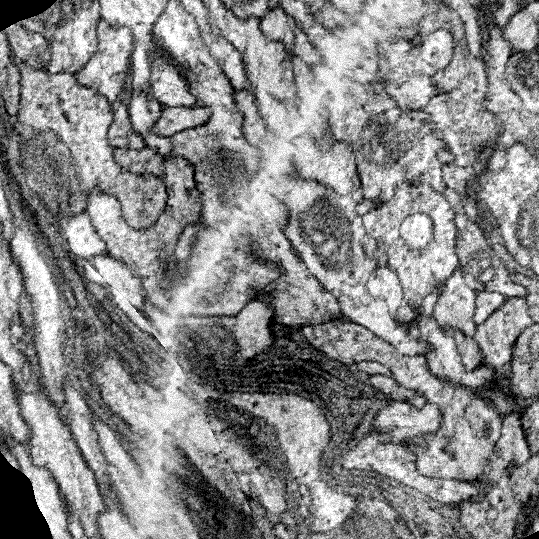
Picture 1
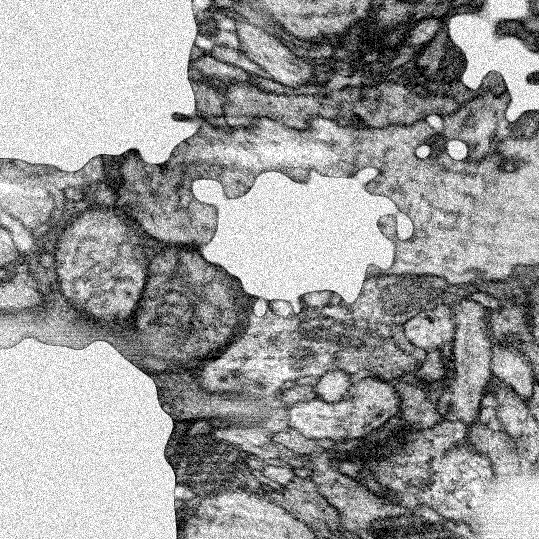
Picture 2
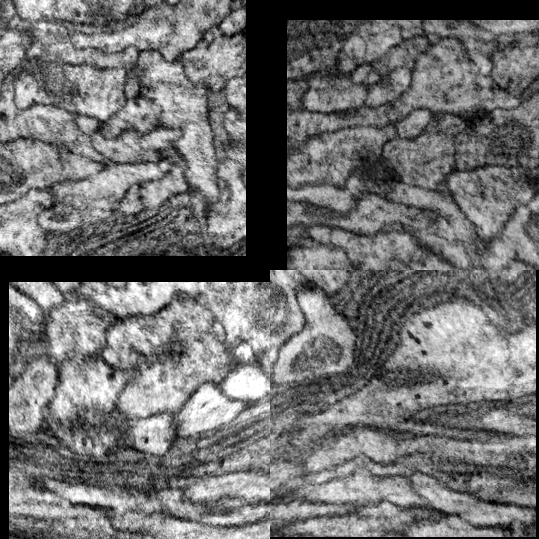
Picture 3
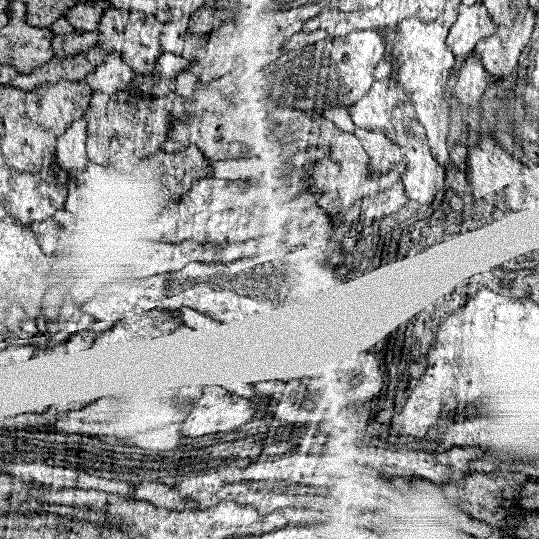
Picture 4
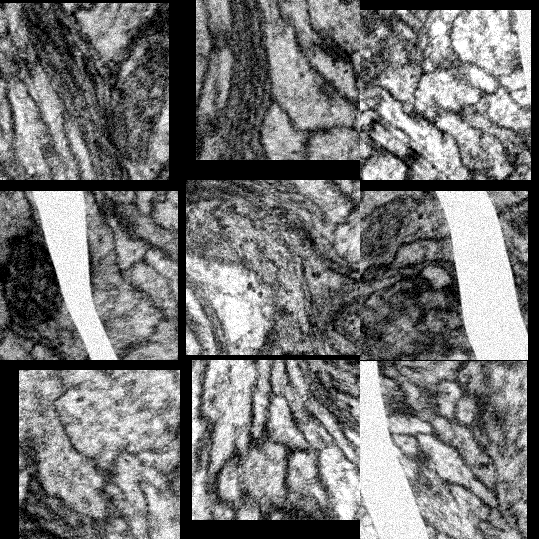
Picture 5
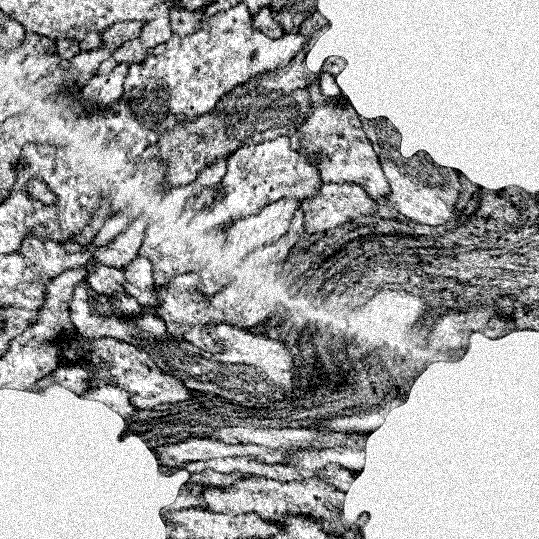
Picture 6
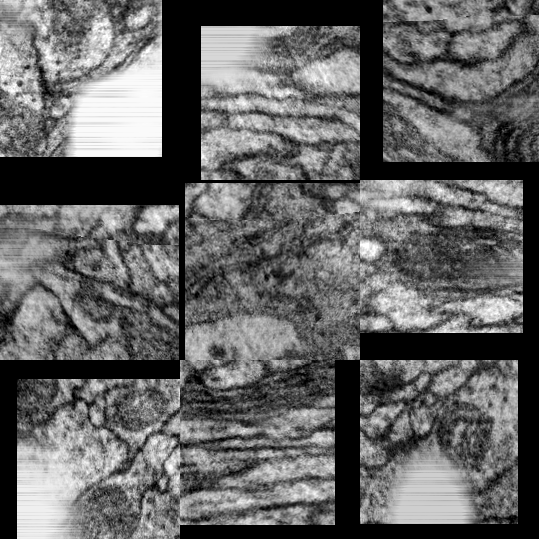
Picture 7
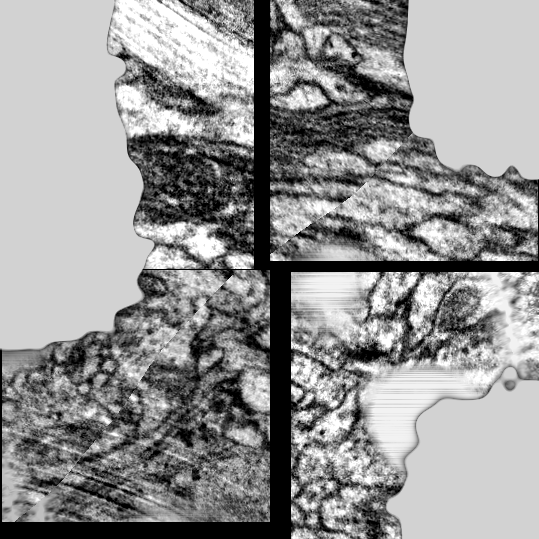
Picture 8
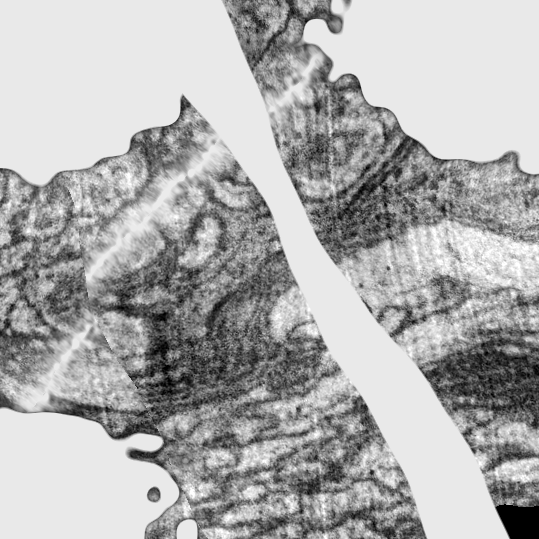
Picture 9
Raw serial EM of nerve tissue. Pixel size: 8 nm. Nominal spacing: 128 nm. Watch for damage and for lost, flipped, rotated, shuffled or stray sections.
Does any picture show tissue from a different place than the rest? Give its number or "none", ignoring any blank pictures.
2

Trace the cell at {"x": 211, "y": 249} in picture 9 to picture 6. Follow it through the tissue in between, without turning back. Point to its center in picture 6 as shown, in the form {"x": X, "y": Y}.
{"x": 271, "y": 222}

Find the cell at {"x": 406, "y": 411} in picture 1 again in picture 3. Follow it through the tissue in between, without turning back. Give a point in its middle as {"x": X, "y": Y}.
{"x": 164, "y": 85}

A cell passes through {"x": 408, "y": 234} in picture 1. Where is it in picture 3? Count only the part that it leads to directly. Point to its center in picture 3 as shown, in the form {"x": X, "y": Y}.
{"x": 83, "y": 90}

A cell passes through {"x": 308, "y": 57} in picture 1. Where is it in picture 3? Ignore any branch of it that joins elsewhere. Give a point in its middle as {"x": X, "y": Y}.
{"x": 332, "y": 157}

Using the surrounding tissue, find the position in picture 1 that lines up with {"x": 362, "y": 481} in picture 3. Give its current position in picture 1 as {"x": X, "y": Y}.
{"x": 112, "y": 484}

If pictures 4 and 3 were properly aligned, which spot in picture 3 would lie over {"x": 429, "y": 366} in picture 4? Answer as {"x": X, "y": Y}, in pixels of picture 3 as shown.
{"x": 401, "y": 358}

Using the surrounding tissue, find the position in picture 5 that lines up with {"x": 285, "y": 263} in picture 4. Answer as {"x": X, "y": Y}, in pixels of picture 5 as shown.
{"x": 55, "y": 452}

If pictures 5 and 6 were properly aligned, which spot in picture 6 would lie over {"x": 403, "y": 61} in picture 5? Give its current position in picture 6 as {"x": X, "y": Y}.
{"x": 57, "y": 244}

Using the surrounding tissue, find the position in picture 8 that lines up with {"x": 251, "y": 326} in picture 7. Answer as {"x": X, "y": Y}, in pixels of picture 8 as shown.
{"x": 159, "y": 13}

